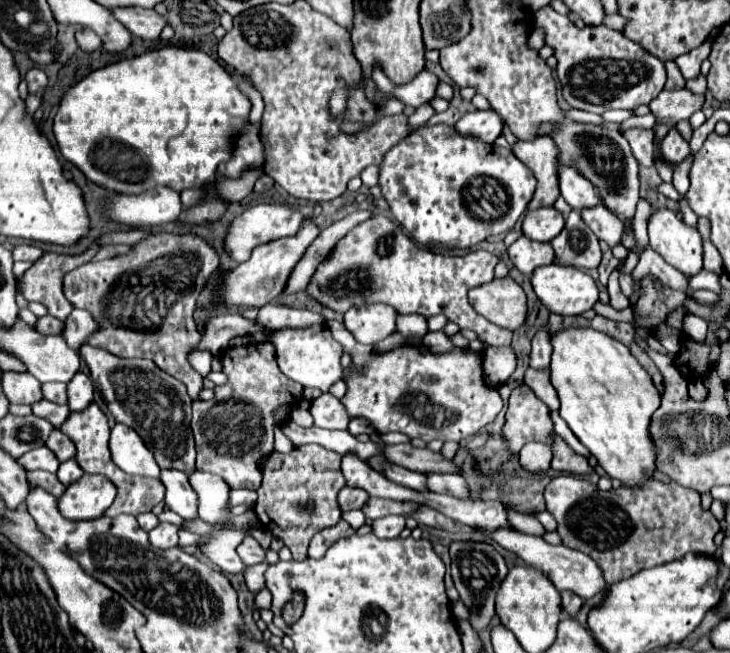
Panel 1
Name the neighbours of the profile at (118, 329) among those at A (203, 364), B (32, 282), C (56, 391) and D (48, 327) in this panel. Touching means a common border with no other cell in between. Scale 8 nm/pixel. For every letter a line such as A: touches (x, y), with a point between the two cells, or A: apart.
A: touches (192, 365)
B: touches (62, 282)
C: apart
D: apart

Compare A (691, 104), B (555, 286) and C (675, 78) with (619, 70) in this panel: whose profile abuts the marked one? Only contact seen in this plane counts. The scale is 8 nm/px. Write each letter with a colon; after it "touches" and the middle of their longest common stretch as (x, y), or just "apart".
A: touches (656, 96)
B: apart
C: touches (665, 75)

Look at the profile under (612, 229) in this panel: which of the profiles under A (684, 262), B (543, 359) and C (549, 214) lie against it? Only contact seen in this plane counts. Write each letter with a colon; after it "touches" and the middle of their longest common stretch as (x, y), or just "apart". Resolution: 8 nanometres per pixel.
A: apart
B: apart
C: apart

